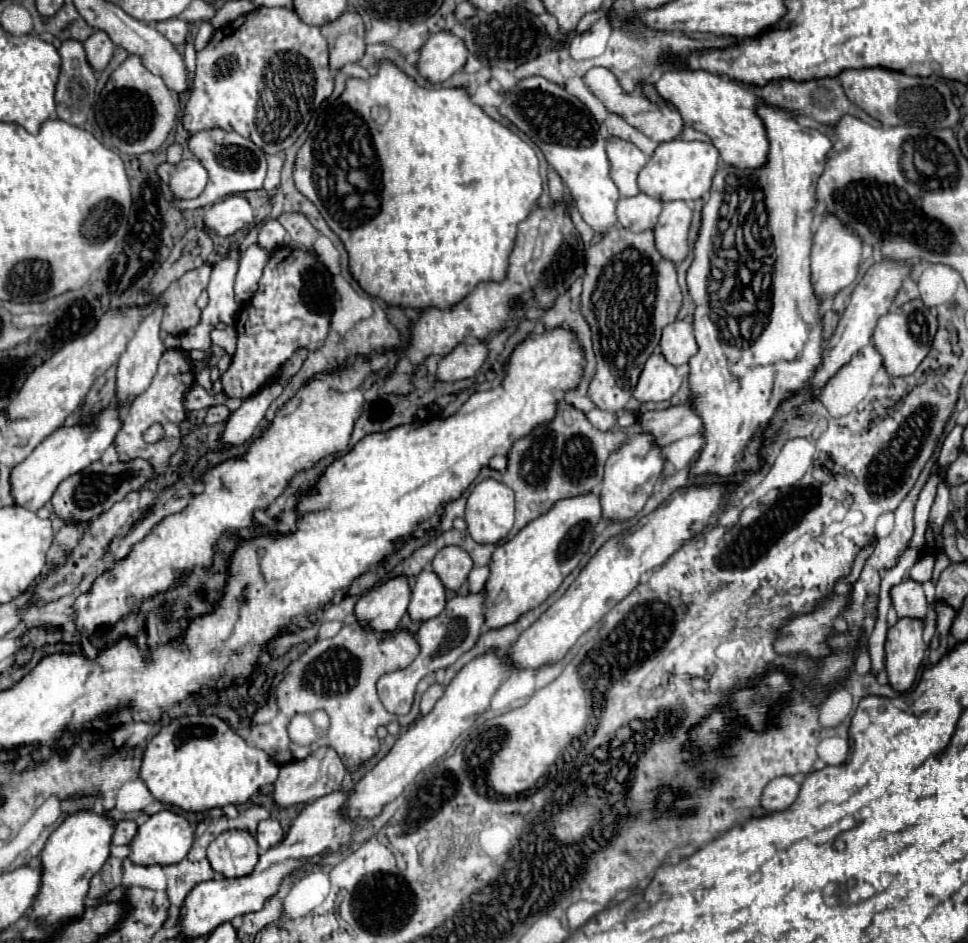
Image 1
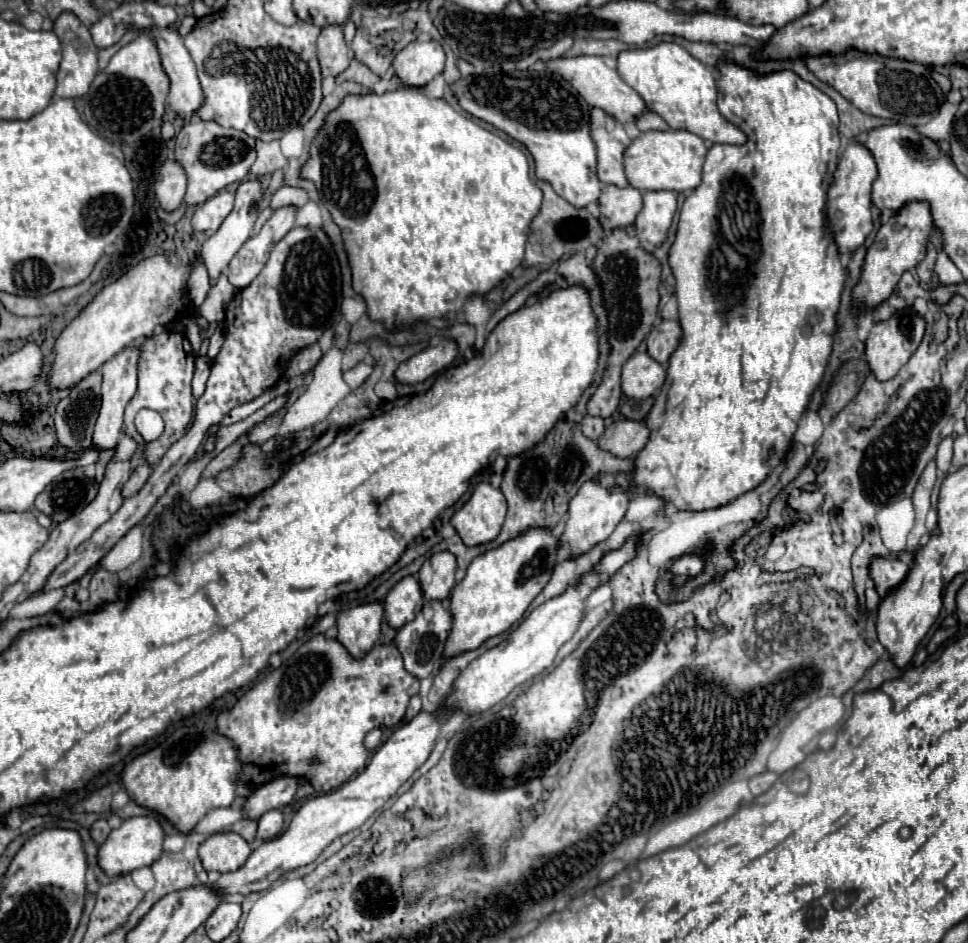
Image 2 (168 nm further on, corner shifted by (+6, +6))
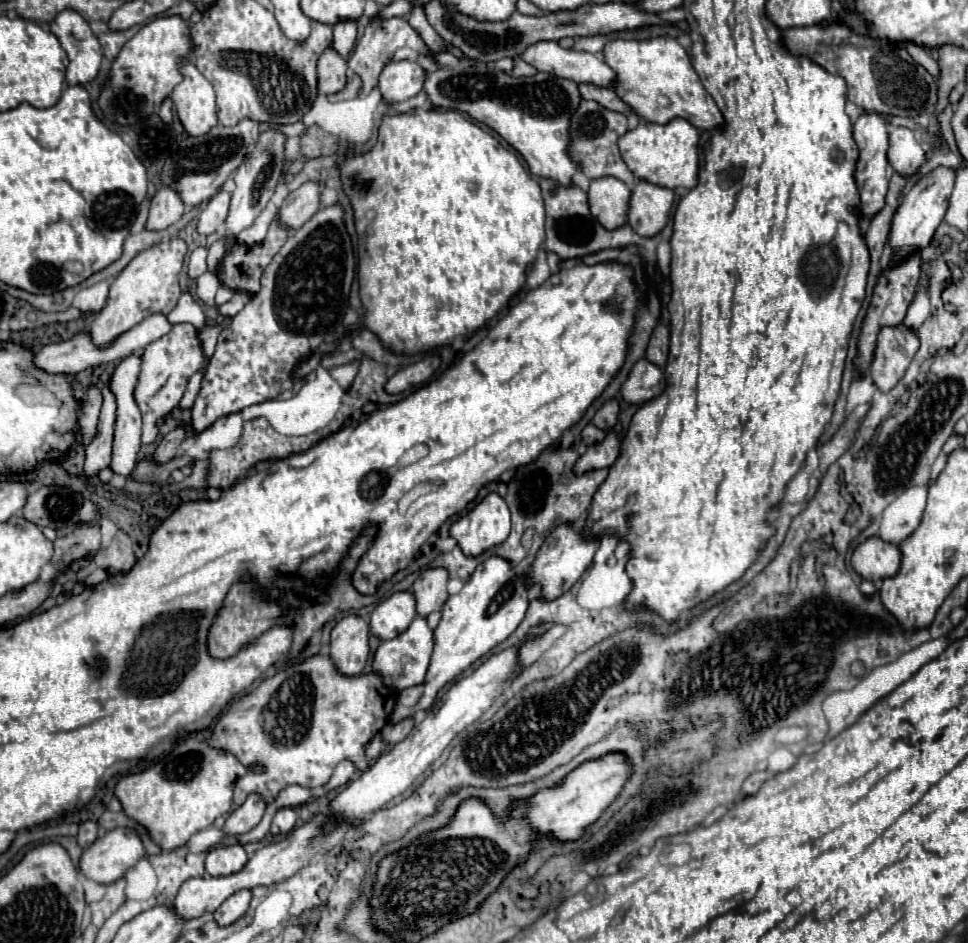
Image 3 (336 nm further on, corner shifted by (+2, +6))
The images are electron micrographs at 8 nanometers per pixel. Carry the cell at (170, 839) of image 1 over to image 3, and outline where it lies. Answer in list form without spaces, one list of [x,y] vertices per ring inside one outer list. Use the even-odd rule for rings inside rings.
[[[114,829],[84,849],[78,869],[86,879],[108,885],[124,877],[124,873],[144,855],[142,841],[132,829]]]

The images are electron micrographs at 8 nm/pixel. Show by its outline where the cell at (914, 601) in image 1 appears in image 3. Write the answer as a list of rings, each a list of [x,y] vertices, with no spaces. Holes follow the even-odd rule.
[[[868,537],[860,543],[850,559],[854,571],[868,581],[892,577],[900,569],[900,549],[880,537]]]

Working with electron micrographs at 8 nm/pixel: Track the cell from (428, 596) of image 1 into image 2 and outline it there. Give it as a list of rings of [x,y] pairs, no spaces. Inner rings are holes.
[[[408,575],[398,581],[384,599],[384,611],[390,627],[400,629],[404,623],[412,621],[420,613],[424,601],[426,597],[416,575]]]

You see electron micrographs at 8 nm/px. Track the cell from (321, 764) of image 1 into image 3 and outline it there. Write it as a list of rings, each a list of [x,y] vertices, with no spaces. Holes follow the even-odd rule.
[[[248,795],[244,805],[240,805],[236,811],[232,811],[228,815],[226,823],[222,825],[222,833],[226,833],[226,835],[248,833],[250,829],[254,829],[260,823],[264,809],[266,809],[266,805],[260,795]]]

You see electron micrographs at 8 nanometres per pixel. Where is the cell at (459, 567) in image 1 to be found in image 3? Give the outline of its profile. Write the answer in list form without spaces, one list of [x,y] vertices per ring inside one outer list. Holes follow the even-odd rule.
[[[426,569],[412,585],[412,593],[416,599],[416,613],[420,617],[430,615],[432,611],[440,611],[448,599],[446,593],[448,573],[446,569]]]

